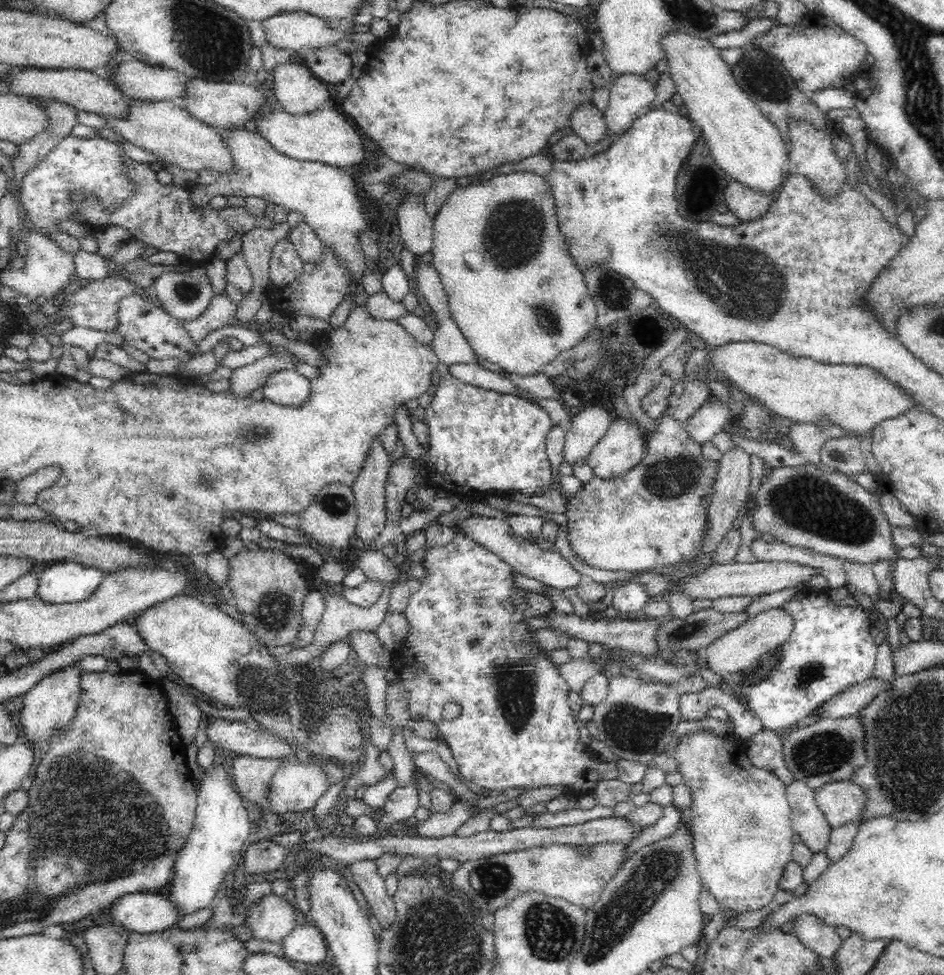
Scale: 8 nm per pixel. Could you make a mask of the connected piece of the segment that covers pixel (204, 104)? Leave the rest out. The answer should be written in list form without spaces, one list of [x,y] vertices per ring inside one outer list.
[[[188,80],[189,90],[184,98],[189,113],[215,130],[244,130],[266,108],[266,96],[254,86],[234,83],[216,83],[206,80]]]

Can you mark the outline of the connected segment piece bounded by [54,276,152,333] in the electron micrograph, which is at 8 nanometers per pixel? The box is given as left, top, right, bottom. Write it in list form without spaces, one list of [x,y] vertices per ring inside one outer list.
[[[110,276],[104,280],[92,280],[89,286],[68,297],[65,307],[61,311],[55,312],[54,316],[57,314],[56,318],[59,316],[59,321],[62,316],[68,316],[76,326],[83,326],[90,330],[114,332],[118,326],[118,304],[120,300],[128,296],[144,297],[144,292],[151,289],[151,287],[141,287],[128,279],[113,279]]]

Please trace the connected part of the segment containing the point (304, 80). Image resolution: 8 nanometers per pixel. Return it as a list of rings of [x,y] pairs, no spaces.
[[[276,64],[274,70],[276,102],[290,116],[306,116],[324,109],[330,94],[304,64]]]

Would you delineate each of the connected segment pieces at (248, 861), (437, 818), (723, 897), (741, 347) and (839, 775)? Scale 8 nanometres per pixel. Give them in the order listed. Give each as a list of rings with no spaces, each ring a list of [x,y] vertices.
[[[261,840],[256,844],[251,844],[246,848],[246,851],[243,854],[245,857],[245,874],[258,874],[259,872],[270,872],[274,871],[281,865],[282,860],[286,857],[286,855],[294,850],[297,845],[291,850],[282,850],[277,845],[274,845],[270,840]]]
[[[466,800],[456,801],[447,813],[434,812],[426,820],[417,823],[414,828],[416,836],[434,839],[452,836],[470,818],[472,809],[476,809],[474,804]]]
[[[702,731],[701,733],[682,736],[671,748],[674,750],[674,758],[679,762],[679,770],[683,775],[682,782],[690,787],[690,791],[692,791],[690,826],[694,837],[693,849],[695,861],[697,862],[697,873],[701,880],[701,887],[714,897],[714,901],[718,903],[719,909],[726,909],[726,911],[734,913],[735,916],[755,913],[773,905],[773,898],[779,888],[779,880],[786,865],[793,860],[792,850],[795,845],[792,836],[796,834],[796,831],[791,823],[791,808],[786,798],[785,785],[781,780],[777,779],[777,776],[772,776],[769,772],[751,765],[749,757],[743,749],[743,745],[739,742],[732,743],[732,741],[728,740],[728,736],[720,736],[715,733]]]
[[[727,342],[715,346],[707,355],[713,374],[720,372],[748,397],[756,399],[772,413],[788,417],[795,423],[812,424],[818,417],[826,417],[840,428],[862,437],[870,434],[884,420],[902,414],[912,406],[916,407],[901,388],[865,366],[822,364],[806,358],[792,358],[767,344],[754,342]]]
[[[857,715],[838,720],[822,718],[781,737],[781,751],[793,782],[801,782],[817,791],[824,784],[849,780],[850,773],[865,763],[863,732]]]

